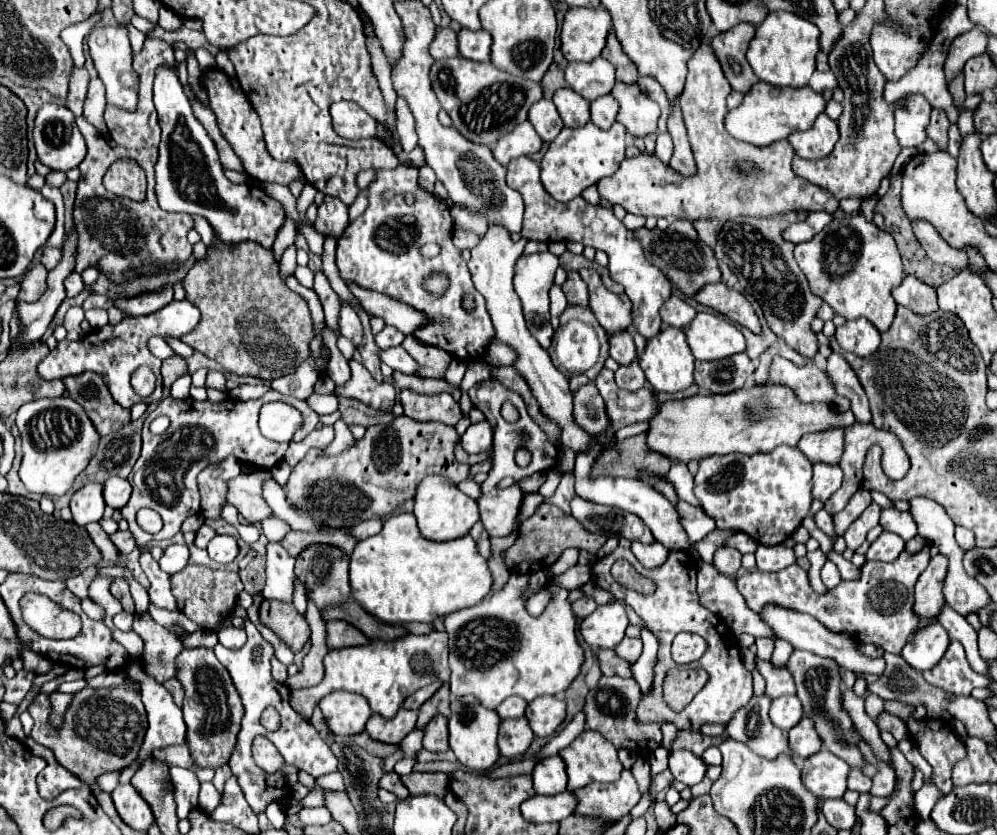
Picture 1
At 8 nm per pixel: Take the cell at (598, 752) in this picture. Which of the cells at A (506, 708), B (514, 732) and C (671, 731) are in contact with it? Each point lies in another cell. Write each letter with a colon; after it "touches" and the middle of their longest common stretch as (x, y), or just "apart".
A: apart
B: apart
C: apart

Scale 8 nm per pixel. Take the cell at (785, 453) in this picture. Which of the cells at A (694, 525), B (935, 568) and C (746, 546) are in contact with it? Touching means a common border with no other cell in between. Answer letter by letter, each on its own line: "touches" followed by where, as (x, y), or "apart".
A: touches (709, 516)
B: apart
C: touches (748, 536)

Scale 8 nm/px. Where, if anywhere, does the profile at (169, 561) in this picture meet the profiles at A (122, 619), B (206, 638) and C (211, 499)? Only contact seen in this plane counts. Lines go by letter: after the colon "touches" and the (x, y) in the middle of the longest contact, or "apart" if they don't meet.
A: apart
B: apart
C: apart

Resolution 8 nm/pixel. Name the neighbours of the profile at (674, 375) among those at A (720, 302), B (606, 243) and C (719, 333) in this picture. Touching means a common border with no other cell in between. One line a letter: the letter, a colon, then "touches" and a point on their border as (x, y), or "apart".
A: apart
B: touches (656, 334)
C: touches (688, 344)

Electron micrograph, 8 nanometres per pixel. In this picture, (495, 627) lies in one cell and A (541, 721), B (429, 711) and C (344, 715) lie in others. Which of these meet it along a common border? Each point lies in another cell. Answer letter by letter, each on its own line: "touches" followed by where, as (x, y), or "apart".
A: touches (540, 696)
B: touches (449, 688)
C: apart

